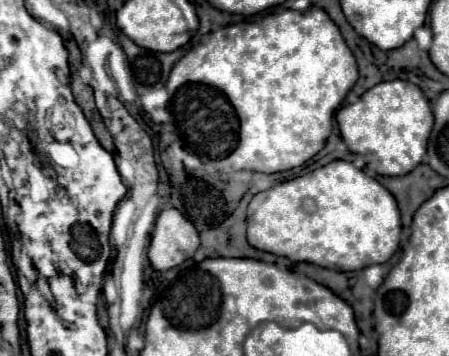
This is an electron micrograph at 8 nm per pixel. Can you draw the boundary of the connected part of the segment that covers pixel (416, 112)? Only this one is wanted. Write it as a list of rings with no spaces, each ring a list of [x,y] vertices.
[[[403,80],[373,86],[355,104],[343,106],[335,118],[347,148],[361,154],[367,168],[381,176],[403,176],[419,166],[427,152],[427,136],[433,124],[433,112],[421,88]]]

